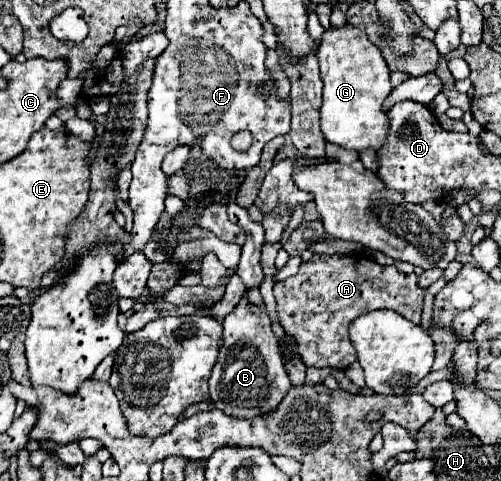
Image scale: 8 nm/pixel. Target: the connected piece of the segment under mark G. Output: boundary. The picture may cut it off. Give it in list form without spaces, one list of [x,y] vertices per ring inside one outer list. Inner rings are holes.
[[[345,23],[343,27],[329,27],[319,43],[317,51],[323,87],[321,107],[321,131],[327,141],[345,149],[375,149],[379,151],[389,131],[387,113],[381,111],[383,101],[393,91],[389,81],[389,67],[381,51],[369,41],[369,37]]]

